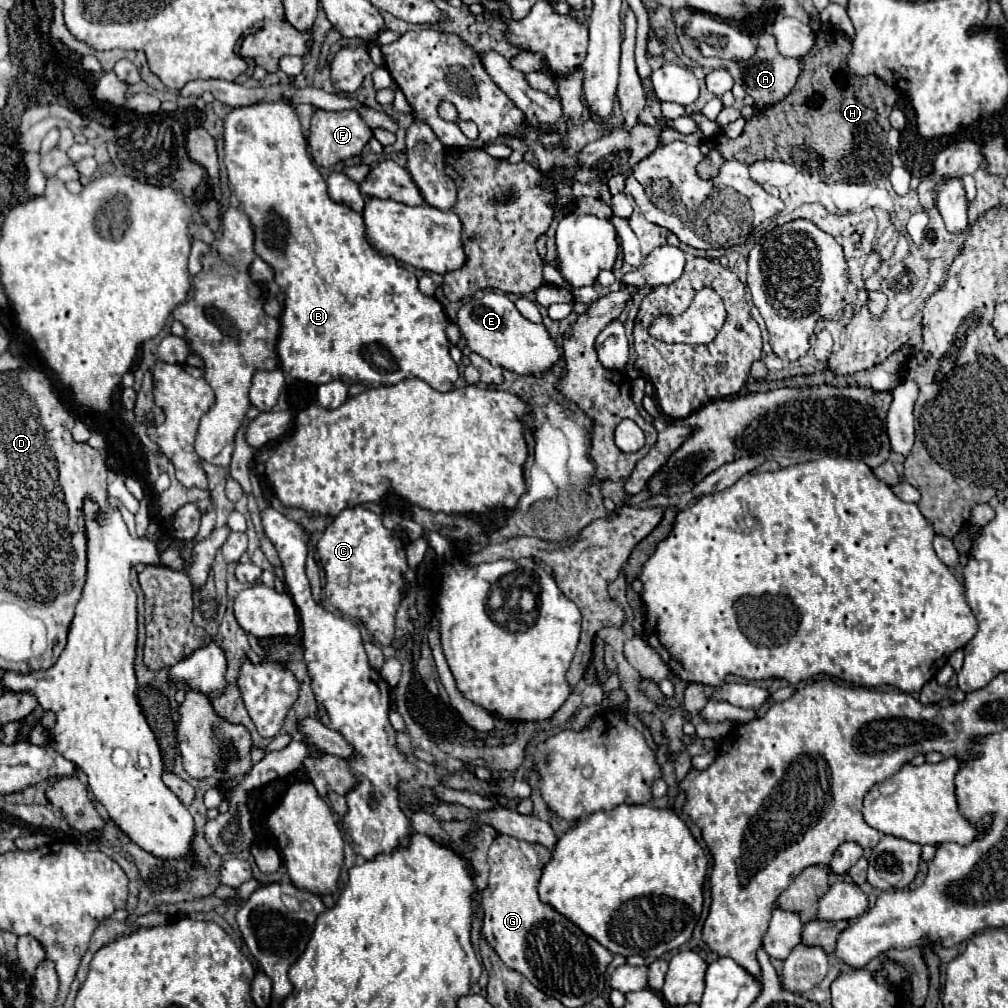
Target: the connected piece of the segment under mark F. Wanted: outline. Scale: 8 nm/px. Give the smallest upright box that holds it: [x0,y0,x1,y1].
[308,110,372,168]

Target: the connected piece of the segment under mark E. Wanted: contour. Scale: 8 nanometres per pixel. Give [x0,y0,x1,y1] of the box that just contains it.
[456,290,560,374]

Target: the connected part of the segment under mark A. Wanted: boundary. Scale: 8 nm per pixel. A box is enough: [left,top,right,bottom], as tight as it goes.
[716,34,800,110]

